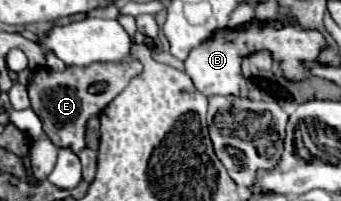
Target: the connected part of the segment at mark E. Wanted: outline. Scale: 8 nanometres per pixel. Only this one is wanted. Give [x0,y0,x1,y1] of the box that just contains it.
[28,60,142,182]

